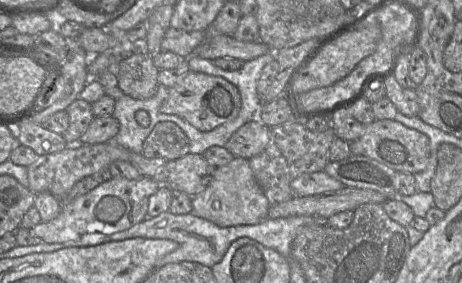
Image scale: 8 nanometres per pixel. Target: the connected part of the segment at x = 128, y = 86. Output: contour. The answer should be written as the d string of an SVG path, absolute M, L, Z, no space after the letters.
M143 49L128 54L116 66L119 88L124 95L138 100L146 100L156 94L158 73L153 57Z

